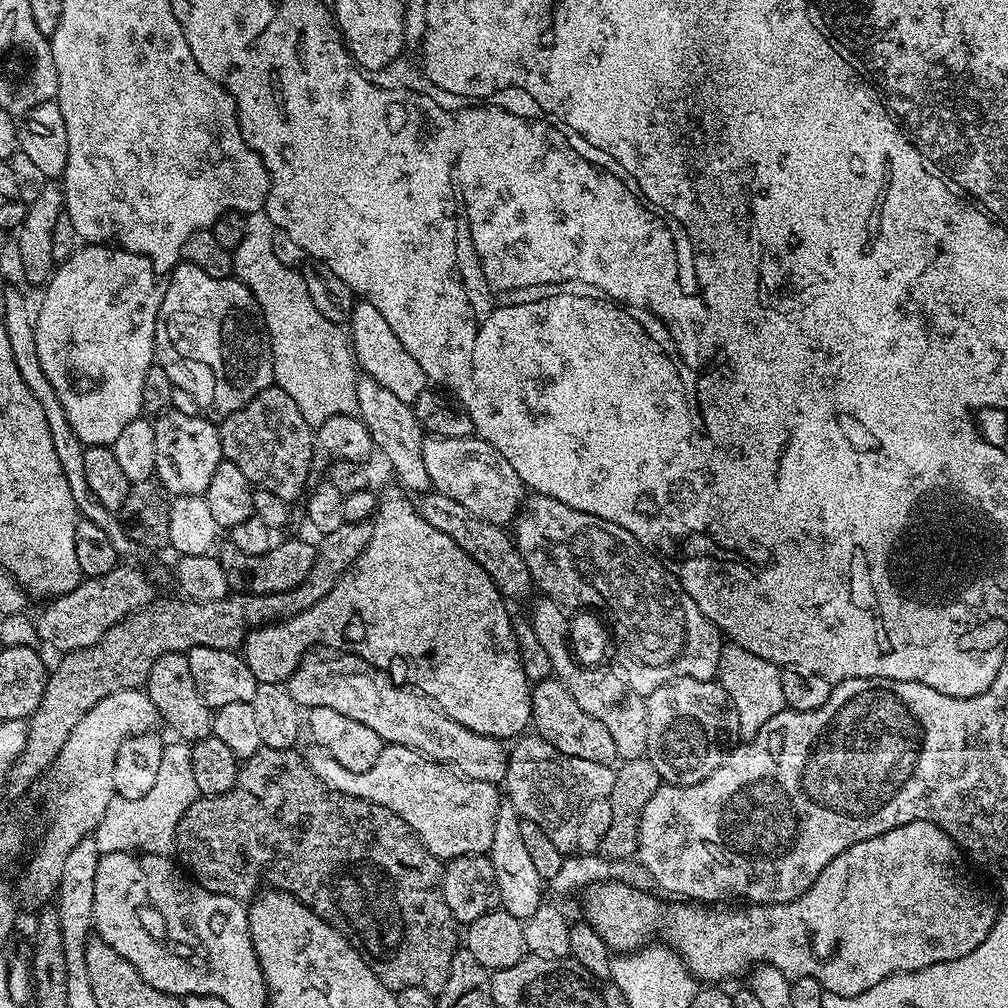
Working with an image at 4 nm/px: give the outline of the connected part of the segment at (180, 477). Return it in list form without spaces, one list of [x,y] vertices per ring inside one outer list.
[[[175,410],[161,412],[154,420],[155,479],[169,497],[203,496],[210,486],[210,477],[218,470],[220,454],[220,430],[211,419],[203,415],[191,416]]]

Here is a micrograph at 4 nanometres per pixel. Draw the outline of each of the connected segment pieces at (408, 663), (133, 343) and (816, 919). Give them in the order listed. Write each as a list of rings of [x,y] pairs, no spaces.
[[[391,487],[379,493],[366,550],[362,550],[334,590],[310,610],[291,620],[265,624],[244,639],[242,655],[250,666],[250,674],[254,674],[257,684],[284,684],[309,648],[339,648],[377,666],[400,663],[408,671],[409,685],[415,686],[440,711],[472,732],[523,733],[532,718],[532,689],[522,670],[509,605],[498,586],[494,586],[490,574],[486,574],[486,570],[482,570],[482,566],[478,566],[454,538],[446,538],[442,530],[434,530],[434,526],[416,513],[415,503],[404,504],[406,493],[403,488]]]
[[[84,242],[70,254],[70,258],[59,261],[58,267],[53,271],[44,290],[44,297],[40,300],[40,309],[35,309],[34,312],[36,345],[38,346],[38,358],[42,361],[42,371],[45,372],[46,378],[50,378],[50,386],[54,386],[54,394],[58,394],[58,402],[62,402],[62,410],[66,410],[66,422],[74,426],[74,434],[78,434],[81,442],[86,446],[89,444],[110,446],[118,438],[118,434],[122,434],[123,428],[141,415],[142,382],[146,378],[146,370],[150,370],[150,366],[154,363],[156,354],[156,319],[164,297],[161,273],[156,272],[152,263],[142,254],[134,254],[125,248],[106,244]]]
[[[915,820],[914,822],[906,822],[900,829],[886,830],[886,834],[866,838],[866,842],[858,842],[854,846],[850,846],[850,850],[838,854],[836,863],[831,864],[826,872],[818,876],[814,886],[810,886],[810,890],[806,890],[799,898],[785,904],[754,904],[747,909],[749,912],[739,912],[736,909],[739,907],[736,906],[709,906],[703,902],[672,902],[672,905],[667,908],[659,900],[659,898],[661,899],[659,895],[656,895],[657,897],[651,896],[648,892],[639,892],[641,890],[639,887],[622,884],[618,880],[610,880],[593,884],[583,893],[583,896],[585,895],[583,919],[594,930],[598,930],[602,942],[606,942],[606,946],[616,954],[627,954],[636,951],[638,948],[643,948],[653,938],[659,937],[656,935],[661,932],[665,936],[661,937],[666,941],[668,947],[673,948],[678,953],[689,972],[700,982],[724,982],[720,980],[728,980],[731,976],[741,975],[740,977],[743,977],[757,964],[769,964],[778,970],[782,970],[782,974],[786,974],[790,978],[798,976],[818,978],[818,982],[824,987],[825,993],[831,994],[833,997],[857,996],[866,990],[870,990],[870,986],[878,986],[878,982],[882,982],[894,974],[922,970],[926,966],[934,966],[938,962],[950,962],[954,958],[962,958],[966,954],[970,954],[970,950],[974,950],[978,946],[982,946],[982,942],[986,942],[986,934],[990,934],[990,930],[994,926],[998,908],[997,905],[992,905],[990,901],[979,900],[976,897],[976,884],[968,877],[967,866],[969,867],[960,847],[936,824],[931,824],[925,820]]]

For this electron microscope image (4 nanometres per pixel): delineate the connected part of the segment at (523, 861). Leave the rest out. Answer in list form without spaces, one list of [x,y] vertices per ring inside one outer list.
[[[507,802],[501,803],[498,818],[494,822],[494,842],[486,855],[494,866],[494,878],[500,891],[499,907],[505,912],[514,914],[514,918],[526,921],[530,918],[530,914],[534,914],[534,910],[538,910],[540,904],[545,903],[546,881],[538,878],[538,870],[522,842],[521,819],[515,806]]]

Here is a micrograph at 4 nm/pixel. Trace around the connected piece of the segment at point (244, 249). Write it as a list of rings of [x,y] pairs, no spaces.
[[[250,212],[244,216],[244,233],[242,242],[232,252],[232,271],[235,279],[241,280],[254,294],[260,312],[264,315],[264,326],[268,340],[272,344],[272,361],[274,362],[275,387],[286,390],[290,398],[294,398],[302,418],[313,426],[326,422],[326,418],[334,418],[338,414],[355,416],[358,413],[358,396],[356,394],[356,378],[358,365],[353,357],[352,345],[345,329],[341,325],[330,322],[324,317],[318,306],[310,299],[310,290],[306,290],[303,275],[290,266],[282,266],[274,255],[274,234],[276,228],[270,222],[267,212]]]

